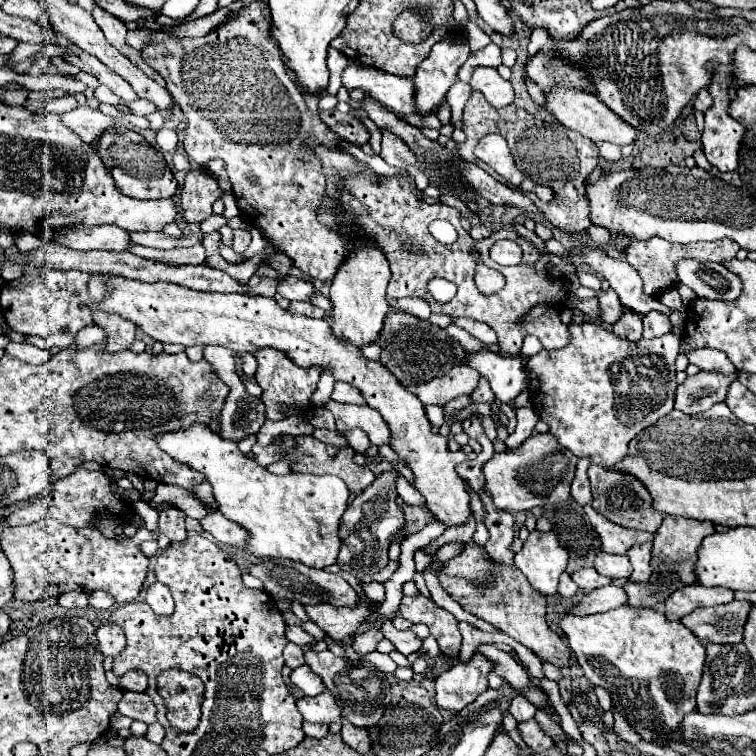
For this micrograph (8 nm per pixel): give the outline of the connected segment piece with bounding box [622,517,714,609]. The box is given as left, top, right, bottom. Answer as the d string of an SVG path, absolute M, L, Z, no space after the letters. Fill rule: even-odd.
M664 517L660 529L654 533L654 549L652 549L652 575L646 583L626 581L624 591L628 595L630 607L658 607L662 605L674 591L692 585L694 579L694 561L698 547L706 535L714 533L714 525L710 521L696 521L688 517Z

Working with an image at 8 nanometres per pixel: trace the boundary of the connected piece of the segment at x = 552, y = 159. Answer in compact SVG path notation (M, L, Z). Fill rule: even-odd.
M472 91L470 99L466 101L464 133L468 139L464 143L458 143L460 159L480 165L482 161L474 155L474 147L478 145L478 141L484 135L500 133L506 139L506 143L516 159L518 169L524 175L528 175L534 183L554 189L556 197L550 203L540 201L534 193L526 193L552 227L560 229L562 233L574 235L574 233L584 233L592 225L588 219L590 211L588 211L584 185L586 185L586 177L598 165L598 147L590 139L580 137L576 131L570 131L556 121L542 121L542 119L530 115L526 109L520 109L516 105L508 105L506 109L490 107L480 91Z

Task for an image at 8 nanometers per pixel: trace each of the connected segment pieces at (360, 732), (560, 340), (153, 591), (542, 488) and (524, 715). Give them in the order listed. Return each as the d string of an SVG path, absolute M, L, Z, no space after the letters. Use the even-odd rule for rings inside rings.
M342 719L342 731L340 731L342 739L352 747L358 749L362 755L366 755L372 747L370 747L370 735L366 729L354 727L352 723L346 723L346 719Z
M256 1L240 9L234 21L212 29L200 39L172 39L154 33L152 43L142 49L142 59L162 75L170 95L188 119L184 151L190 161L206 165L210 159L222 159L242 211L240 215L250 227L260 229L276 251L286 253L304 275L316 281L330 281L350 251L374 245L390 263L392 277L388 297L422 297L430 303L432 313L488 323L496 329L498 345L506 355L520 355L526 335L538 337L548 351L560 349L570 341L570 331L560 321L558 309L566 301L570 287L566 279L548 273L550 263L544 275L536 273L534 265L542 255L538 247L510 229L500 229L482 241L474 241L460 225L460 211L442 203L428 205L416 197L414 177L408 177L408 173L384 177L384 181L378 183L374 183L374 179L380 179L380 175L372 171L370 175L346 177L342 205L354 215L356 227L350 227L350 231L322 227L316 217L322 199L326 199L328 177L320 173L322 161L314 157L314 147L324 145L332 151L346 151L340 145L342 137L334 135L320 117L308 109L300 89L286 75L282 55L278 55L278 47L274 47L270 39L268 5ZM250 175L256 181L250 181ZM434 219L450 221L458 231L458 241L452 245L438 243L428 231ZM500 239L512 239L524 245L524 261L520 265L502 267L490 259L490 247ZM472 249L482 253L480 261L484 265L494 267L506 279L506 285L494 295L484 295L476 289L476 259L470 255ZM434 277L452 281L458 287L452 301L438 303L432 299L426 285ZM536 305L546 305L548 309L540 317L530 317L528 313Z
M154 583L154 585L148 587L146 603L148 603L148 605L152 607L152 611L158 613L158 615L172 615L172 613L174 613L172 595L170 595L168 587L162 585L162 583Z
M532 435L518 449L498 453L484 465L486 489L492 495L494 505L510 513L560 503L570 497L570 483L574 479L576 463L576 455L570 455L570 451L566 451L566 447L562 447L554 435Z
M516 695L516 697L510 701L508 713L510 713L516 721L528 721L528 719L534 717L536 707L534 707L532 703L528 703L528 699L524 699L522 695Z

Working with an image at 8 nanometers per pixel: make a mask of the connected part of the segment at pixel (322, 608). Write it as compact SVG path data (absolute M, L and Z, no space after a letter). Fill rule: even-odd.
M362 601L362 605L356 609L348 609L348 607L336 609L336 607L330 607L328 603L318 603L314 607L306 605L304 611L308 613L310 621L316 623L334 641L340 641L348 635L354 635L360 621L366 615L370 615L368 601Z

